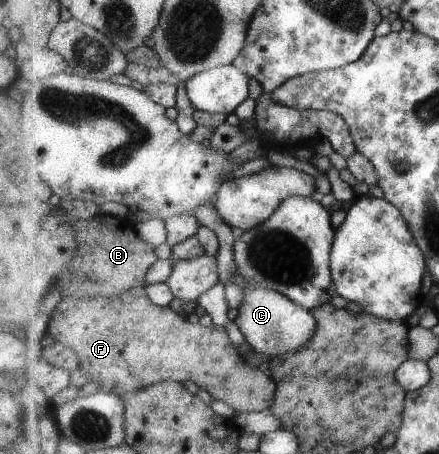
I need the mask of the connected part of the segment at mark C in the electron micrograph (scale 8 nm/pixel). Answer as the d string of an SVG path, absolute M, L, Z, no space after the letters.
M239 269L238 274L231 277L231 283L239 286L244 293L244 300L238 308L238 315L234 322L252 349L270 355L270 357L283 356L288 352L298 352L319 329L319 321L312 310L279 291L253 288L239 273Z

